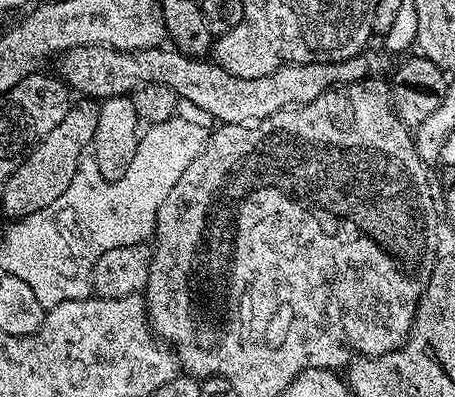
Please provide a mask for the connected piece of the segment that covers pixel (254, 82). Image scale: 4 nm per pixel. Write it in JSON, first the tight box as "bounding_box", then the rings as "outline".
{"bounding_box":[56,45,362,125],"outline":[[[96,45],[75,47],[60,54],[56,72],[70,90],[77,92],[78,89],[81,92],[78,94],[89,99],[128,97],[141,85],[163,83],[163,87],[171,87],[182,102],[190,101],[221,125],[248,125],[284,109],[309,105],[334,85],[350,85],[362,80],[361,60],[356,56],[342,61],[281,65],[267,75],[259,75],[259,79],[243,79],[231,75],[212,60],[188,57],[172,47],[127,50]]]}

